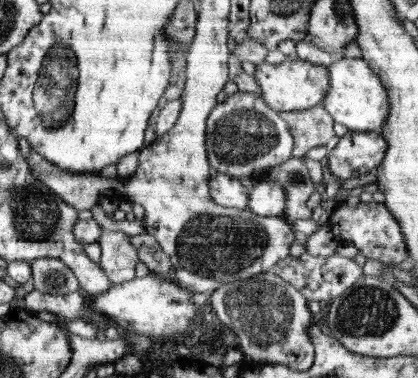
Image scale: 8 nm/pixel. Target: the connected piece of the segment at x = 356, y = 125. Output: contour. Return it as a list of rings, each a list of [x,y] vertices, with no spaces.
[[[342,58],[327,67],[328,94],[323,105],[336,123],[341,123],[350,132],[381,131],[382,124],[390,114],[390,101],[382,81],[372,72],[364,59]]]

